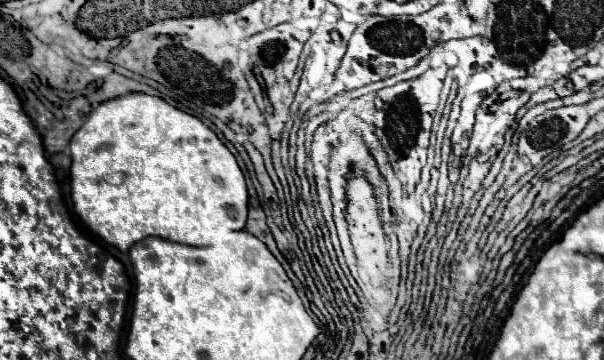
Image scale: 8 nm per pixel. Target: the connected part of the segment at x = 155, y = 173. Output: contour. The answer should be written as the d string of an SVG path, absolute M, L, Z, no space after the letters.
M126 93L126 95L122 95L122 97L116 97L116 99L110 99L110 101L104 101L104 103L100 103L100 105L98 105L98 107L96 107L96 109L94 109L94 111L92 111L92 113L90 113L90 115L88 115L88 119L86 119L86 123L84 123L84 125L82 125L82 127L80 127L80 129L78 129L78 131L76 131L76 133L74 133L74 137L72 137L72 141L70 141L70 156L71 156L71 158L72 158L72 163L71 163L71 167L70 167L70 186L71 186L71 198L72 198L72 201L74 201L74 211L76 211L76 215L78 215L78 217L80 217L80 221L82 221L82 223L84 223L84 225L86 225L86 227L88 227L88 229L90 229L90 231L92 231L92 233L96 233L96 235L98 235L98 237L102 237L102 239L104 239L104 241L106 241L106 243L110 243L110 245L114 245L114 247L118 247L118 249L120 249L120 251L128 251L128 249L130 249L130 247L132 247L132 245L134 245L134 243L136 243L136 241L140 241L140 239L144 239L144 237L150 237L150 235L156 235L156 237L162 237L162 239L168 239L168 241L176 241L176 243L184 243L184 245L190 245L190 246L193 246L193 247L209 247L209 246L214 246L214 247L215 247L215 246L220 246L220 247L221 247L221 246L222 246L222 245L226 245L226 235L227 235L227 231L228 231L228 233L230 233L230 232L234 232L234 237L235 237L235 231L242 231L242 230L245 230L245 225L246 225L246 221L247 221L247 217L248 217L248 214L247 214L247 213L248 213L248 208L249 208L249 195L248 195L248 191L247 191L247 187L246 187L246 181L245 181L245 177L244 177L244 175L242 175L242 171L240 171L240 167L238 167L238 161L236 161L236 157L234 157L234 155L232 155L232 153L230 153L230 151L228 151L228 149L226 149L226 145L224 145L224 143L222 143L222 141L220 141L220 139L218 139L218 137L216 137L216 133L214 133L214 131L212 131L212 129L208 129L208 127L206 127L206 125L204 125L204 123L202 123L202 121L200 121L200 119L198 119L198 117L194 117L194 115L188 115L188 113L184 113L184 111L180 111L180 109L176 109L176 107L172 107L172 105L168 105L168 103L166 103L166 101L164 101L164 99L160 99L160 97L152 97L152 95L146 95L146 93Z

